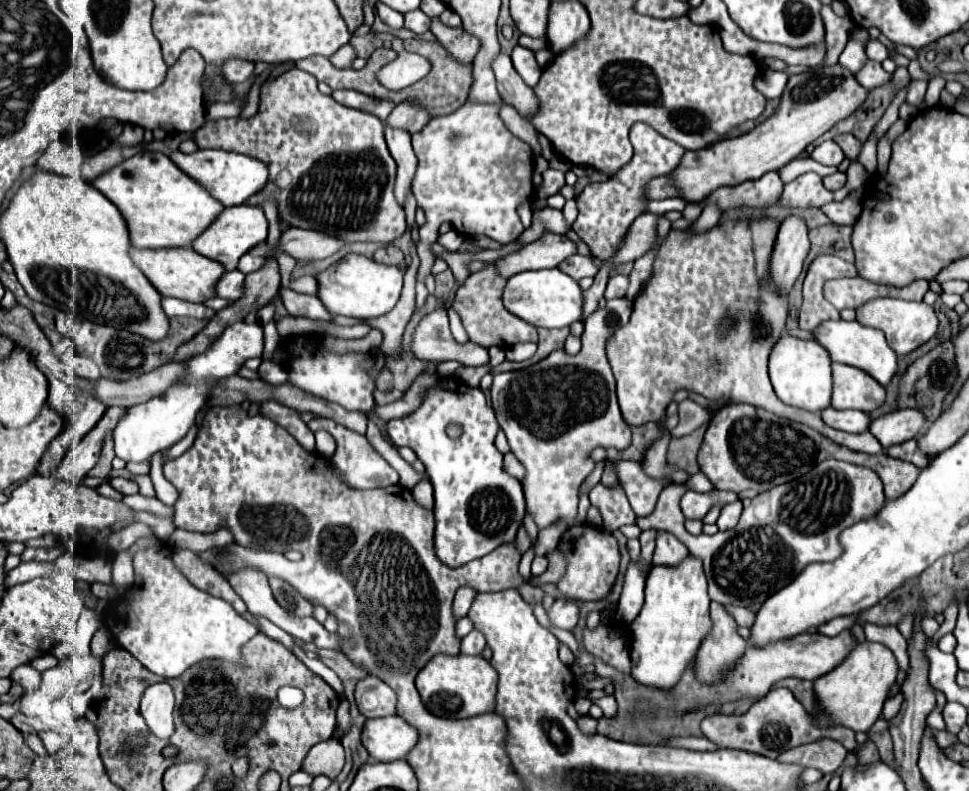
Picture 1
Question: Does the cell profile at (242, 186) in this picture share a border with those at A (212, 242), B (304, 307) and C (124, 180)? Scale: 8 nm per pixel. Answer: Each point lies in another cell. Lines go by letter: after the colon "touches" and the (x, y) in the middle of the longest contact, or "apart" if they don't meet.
A: touches (234, 205)
B: apart
C: touches (197, 181)

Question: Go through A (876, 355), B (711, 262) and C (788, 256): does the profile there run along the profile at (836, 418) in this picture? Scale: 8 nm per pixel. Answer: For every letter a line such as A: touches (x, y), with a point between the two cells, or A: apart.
A: apart
B: touches (838, 428)
C: apart

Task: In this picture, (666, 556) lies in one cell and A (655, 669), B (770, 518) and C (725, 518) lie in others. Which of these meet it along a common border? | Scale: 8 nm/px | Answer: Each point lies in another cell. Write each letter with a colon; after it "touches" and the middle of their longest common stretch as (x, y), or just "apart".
A: touches (671, 565)
B: touches (677, 538)
C: apart

